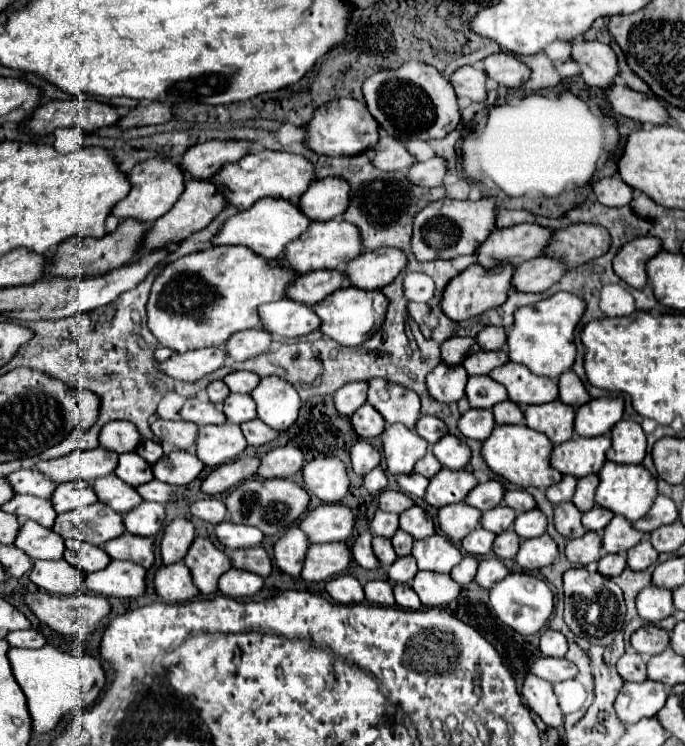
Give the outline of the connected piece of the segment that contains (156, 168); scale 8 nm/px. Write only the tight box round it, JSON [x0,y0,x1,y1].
[110,158,184,222]

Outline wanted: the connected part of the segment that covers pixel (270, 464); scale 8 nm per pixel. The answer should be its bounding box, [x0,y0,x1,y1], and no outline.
[258,446,304,478]

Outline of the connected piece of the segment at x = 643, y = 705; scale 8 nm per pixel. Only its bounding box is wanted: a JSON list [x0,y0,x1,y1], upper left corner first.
[614,680,668,724]

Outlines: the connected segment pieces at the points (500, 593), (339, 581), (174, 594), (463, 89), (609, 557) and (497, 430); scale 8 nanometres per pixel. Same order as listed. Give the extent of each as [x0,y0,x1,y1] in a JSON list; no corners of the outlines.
[[490,572,554,636],[326,576,364,604],[154,562,198,602],[450,66,486,102],[598,554,626,578],[482,424,562,488]]

